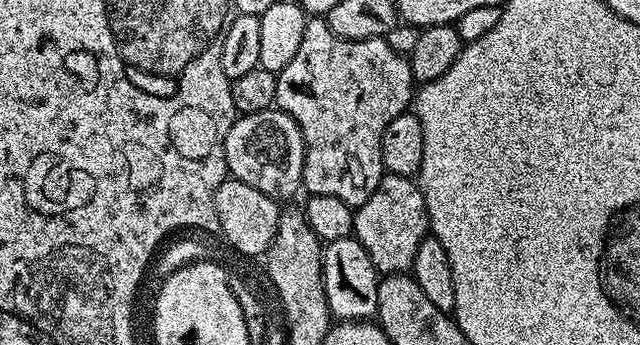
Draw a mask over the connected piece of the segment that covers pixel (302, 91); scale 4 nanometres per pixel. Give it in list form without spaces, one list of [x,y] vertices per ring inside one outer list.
[[[323,18],[306,19],[299,51],[291,62],[287,62],[285,69],[277,73],[276,102],[276,107],[295,118],[303,134],[305,161],[301,182],[304,191],[309,196],[331,194],[331,198],[347,202],[347,206],[354,210],[363,206],[363,202],[375,194],[375,186],[379,186],[381,177],[386,175],[381,153],[383,130],[387,130],[387,122],[391,122],[391,118],[410,107],[414,96],[415,81],[408,59],[391,50],[386,40],[339,38]]]

